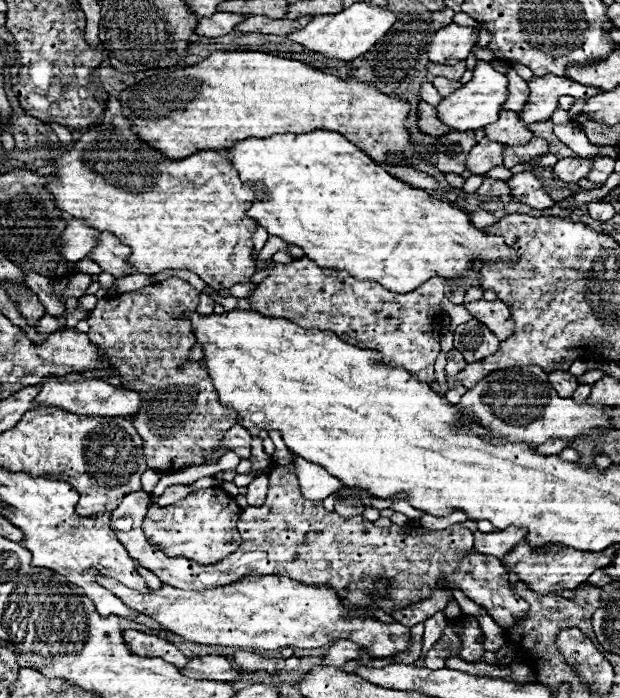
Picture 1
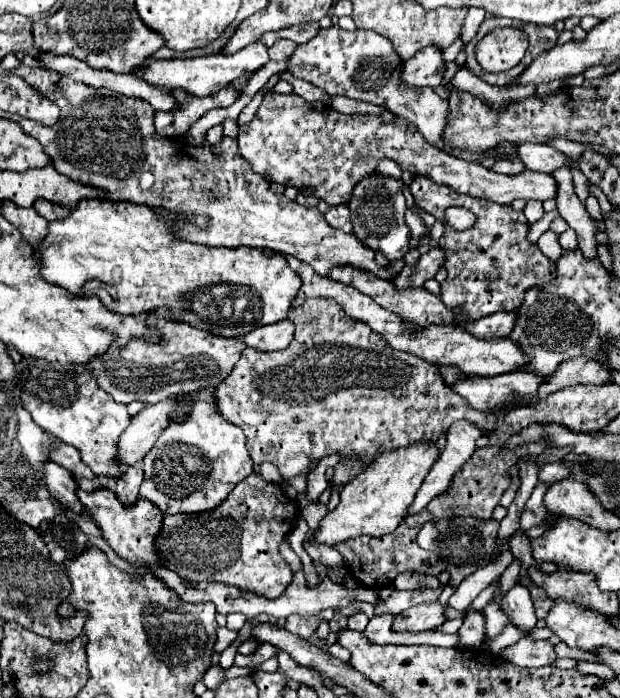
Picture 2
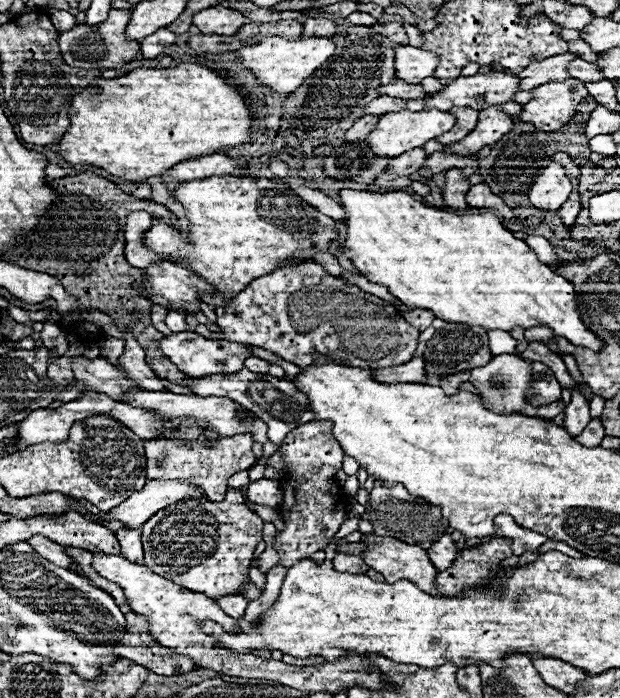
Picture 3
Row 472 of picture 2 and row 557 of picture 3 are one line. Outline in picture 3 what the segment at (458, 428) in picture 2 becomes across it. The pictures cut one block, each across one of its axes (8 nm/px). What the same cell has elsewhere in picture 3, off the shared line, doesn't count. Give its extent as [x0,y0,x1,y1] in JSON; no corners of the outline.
[426,534,458,570]

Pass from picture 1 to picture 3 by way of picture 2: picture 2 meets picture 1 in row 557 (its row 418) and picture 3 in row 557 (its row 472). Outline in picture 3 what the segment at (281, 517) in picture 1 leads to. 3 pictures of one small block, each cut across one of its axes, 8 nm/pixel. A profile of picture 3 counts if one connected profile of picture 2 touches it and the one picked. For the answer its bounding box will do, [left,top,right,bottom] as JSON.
[272,420,349,568]

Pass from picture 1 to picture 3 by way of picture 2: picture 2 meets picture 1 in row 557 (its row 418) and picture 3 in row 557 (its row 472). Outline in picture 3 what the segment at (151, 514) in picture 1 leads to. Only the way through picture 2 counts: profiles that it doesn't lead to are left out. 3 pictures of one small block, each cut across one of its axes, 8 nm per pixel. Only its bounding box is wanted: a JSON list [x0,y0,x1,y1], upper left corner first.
[142,488,264,600]

